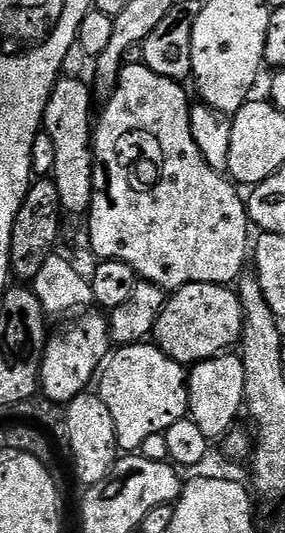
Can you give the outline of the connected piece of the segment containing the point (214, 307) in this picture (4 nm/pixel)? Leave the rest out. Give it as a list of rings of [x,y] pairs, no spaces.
[[[191,283],[177,287],[167,296],[151,338],[162,353],[174,361],[191,365],[225,354],[240,338],[240,304],[231,286],[219,283]]]

